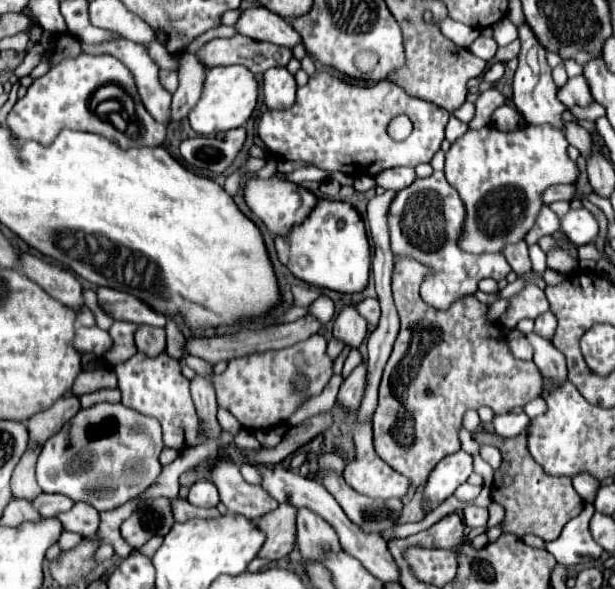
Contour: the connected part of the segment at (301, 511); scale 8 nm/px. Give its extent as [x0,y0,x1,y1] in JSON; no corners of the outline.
[297,507,341,559]

